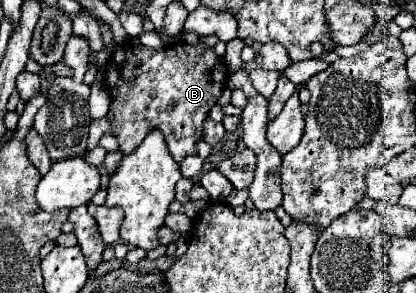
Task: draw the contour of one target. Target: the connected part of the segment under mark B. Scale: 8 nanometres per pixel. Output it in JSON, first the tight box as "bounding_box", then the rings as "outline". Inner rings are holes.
{"bounding_box":[87,40,229,164],"outline":[[[129,40],[117,44],[105,68],[105,86],[111,96],[109,112],[101,120],[91,120],[87,150],[99,146],[103,134],[111,130],[121,146],[121,152],[129,154],[143,142],[149,130],[161,128],[171,156],[177,164],[181,164],[185,156],[197,154],[197,142],[203,140],[205,132],[203,122],[217,104],[227,78],[229,70],[225,60],[203,42],[197,46],[175,42],[171,46],[163,46],[161,50],[133,46]]]}

